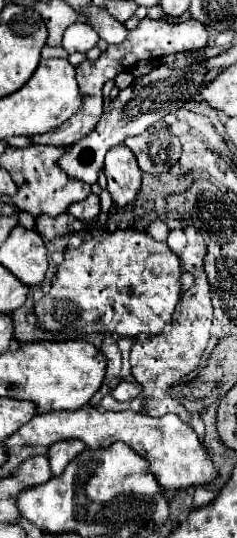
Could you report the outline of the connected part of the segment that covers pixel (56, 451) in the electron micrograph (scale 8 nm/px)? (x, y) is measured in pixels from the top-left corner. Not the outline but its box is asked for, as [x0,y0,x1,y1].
[48,439,84,477]

